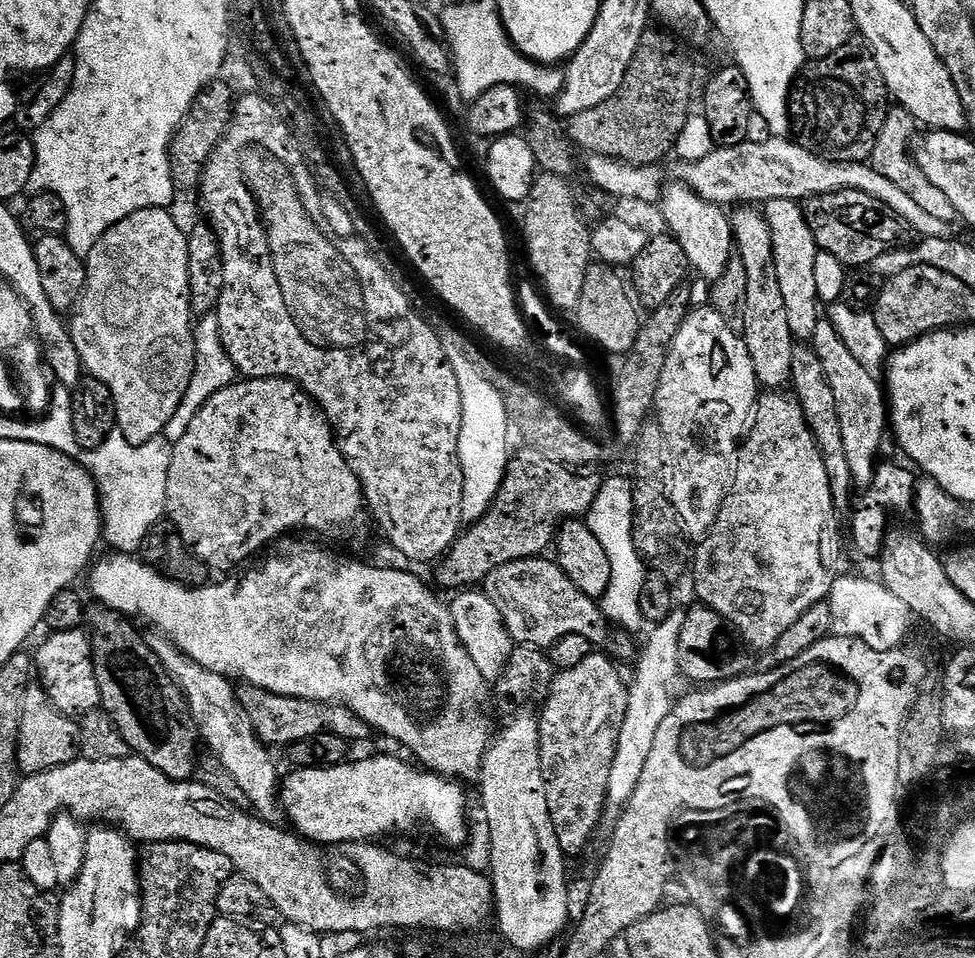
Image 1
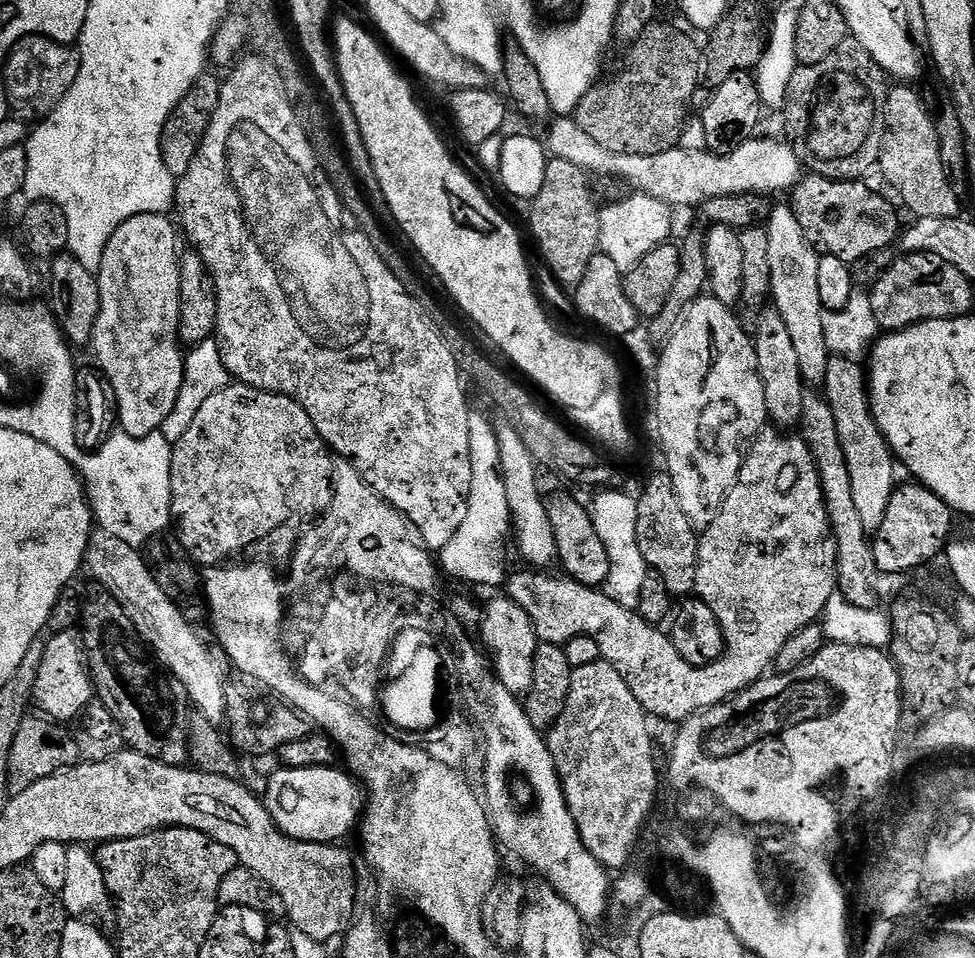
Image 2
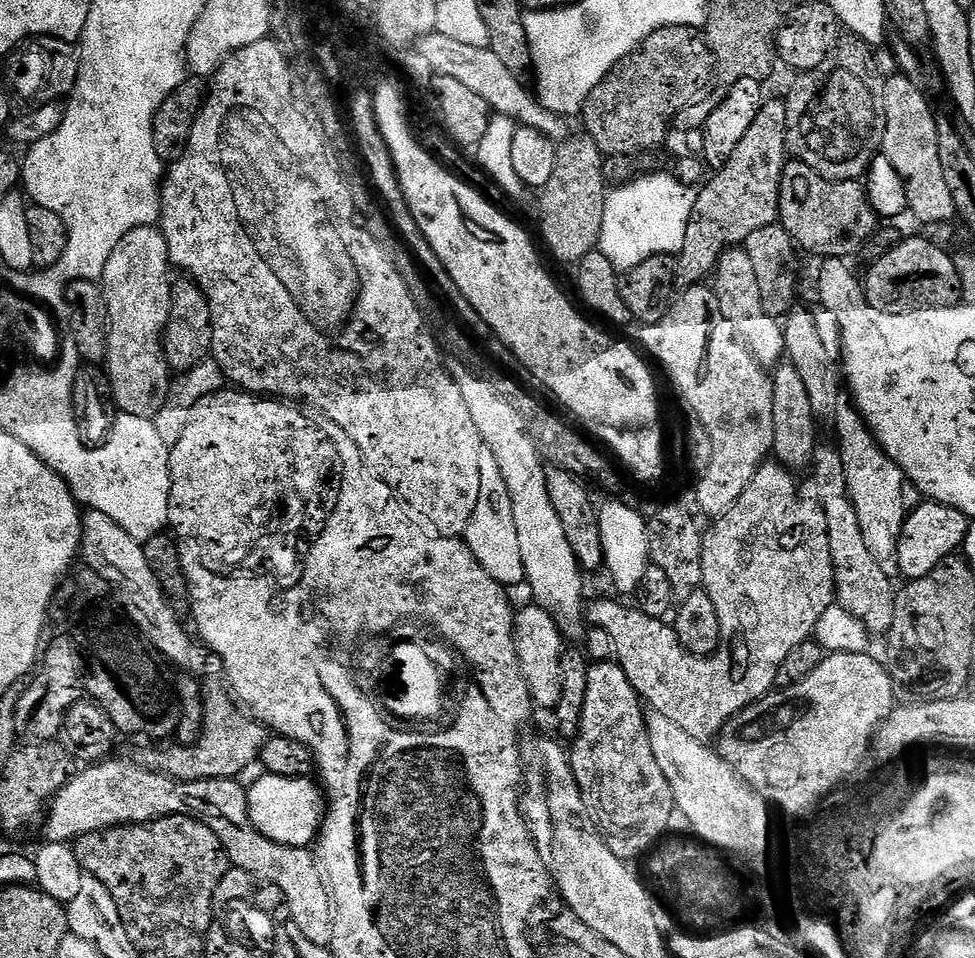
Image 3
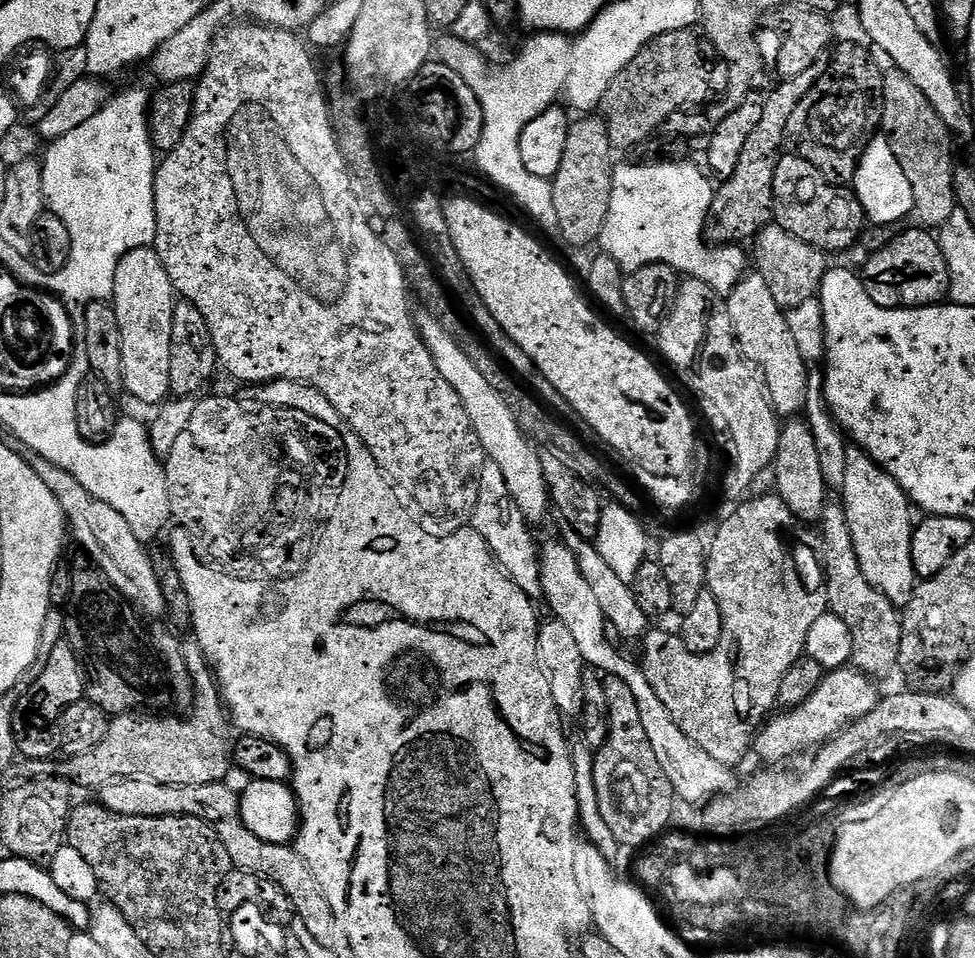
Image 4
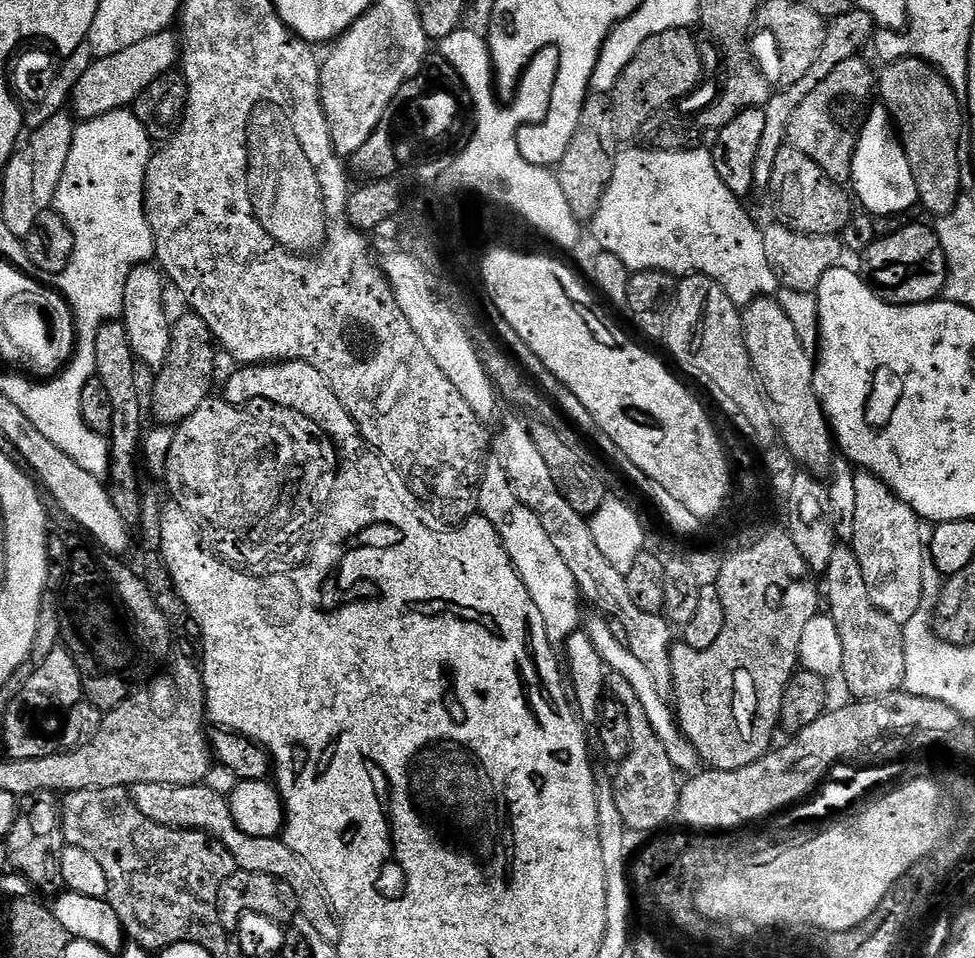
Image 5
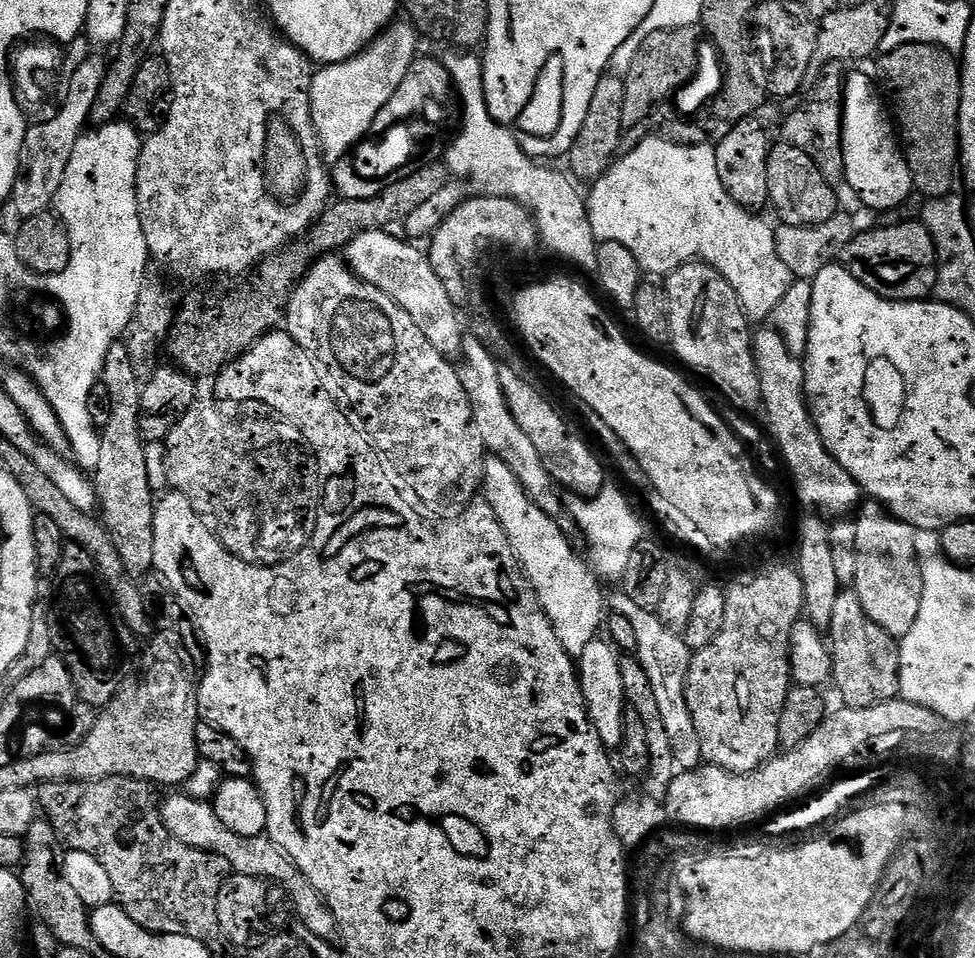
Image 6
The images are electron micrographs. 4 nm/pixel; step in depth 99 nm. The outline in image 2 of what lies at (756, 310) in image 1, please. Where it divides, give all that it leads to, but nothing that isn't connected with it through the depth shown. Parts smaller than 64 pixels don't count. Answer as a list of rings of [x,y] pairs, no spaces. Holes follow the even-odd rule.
[[[765,307],[759,313],[756,322],[754,343],[758,358],[758,374],[762,378],[762,386],[766,390],[768,419],[777,429],[795,429],[802,418],[802,398],[806,385],[798,366],[798,355],[794,351],[793,341],[789,337],[789,331],[786,330],[786,325],[782,322],[782,316],[776,307]]]

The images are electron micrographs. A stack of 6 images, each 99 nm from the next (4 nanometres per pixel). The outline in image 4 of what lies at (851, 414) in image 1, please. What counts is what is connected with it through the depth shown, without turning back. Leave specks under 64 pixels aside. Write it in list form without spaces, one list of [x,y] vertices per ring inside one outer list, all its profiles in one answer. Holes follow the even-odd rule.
[[[858,447],[846,448],[846,476],[842,489],[842,507],[850,526],[850,538],[854,538],[854,554],[858,554],[858,566],[866,574],[866,582],[874,586],[897,610],[903,610],[910,602],[918,583],[912,562],[913,505],[909,498],[882,470]]]

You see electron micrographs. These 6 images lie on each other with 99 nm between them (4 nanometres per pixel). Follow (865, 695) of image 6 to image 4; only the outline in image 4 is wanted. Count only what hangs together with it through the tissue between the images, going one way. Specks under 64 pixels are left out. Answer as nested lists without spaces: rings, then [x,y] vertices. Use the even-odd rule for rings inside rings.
[[[825,503],[818,527],[818,552],[822,557],[828,606],[848,627],[852,639],[851,663],[857,672],[863,672],[869,678],[892,672],[897,667],[899,642],[903,636],[901,613],[884,595],[874,590],[870,582],[866,582],[866,574],[862,574],[862,566],[858,566],[858,554],[854,554],[854,538],[850,538],[846,514],[839,503]]]

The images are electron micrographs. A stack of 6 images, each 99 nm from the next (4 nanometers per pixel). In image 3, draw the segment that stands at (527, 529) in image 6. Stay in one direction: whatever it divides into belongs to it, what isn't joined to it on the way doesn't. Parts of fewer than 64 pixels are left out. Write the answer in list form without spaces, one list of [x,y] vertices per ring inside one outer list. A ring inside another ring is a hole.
[[[486,450],[481,451],[478,458],[478,506],[474,506],[474,514],[462,539],[490,578],[505,586],[525,583],[518,532],[514,530],[514,510],[510,506],[510,490],[506,490],[506,478],[502,478],[494,454]]]

